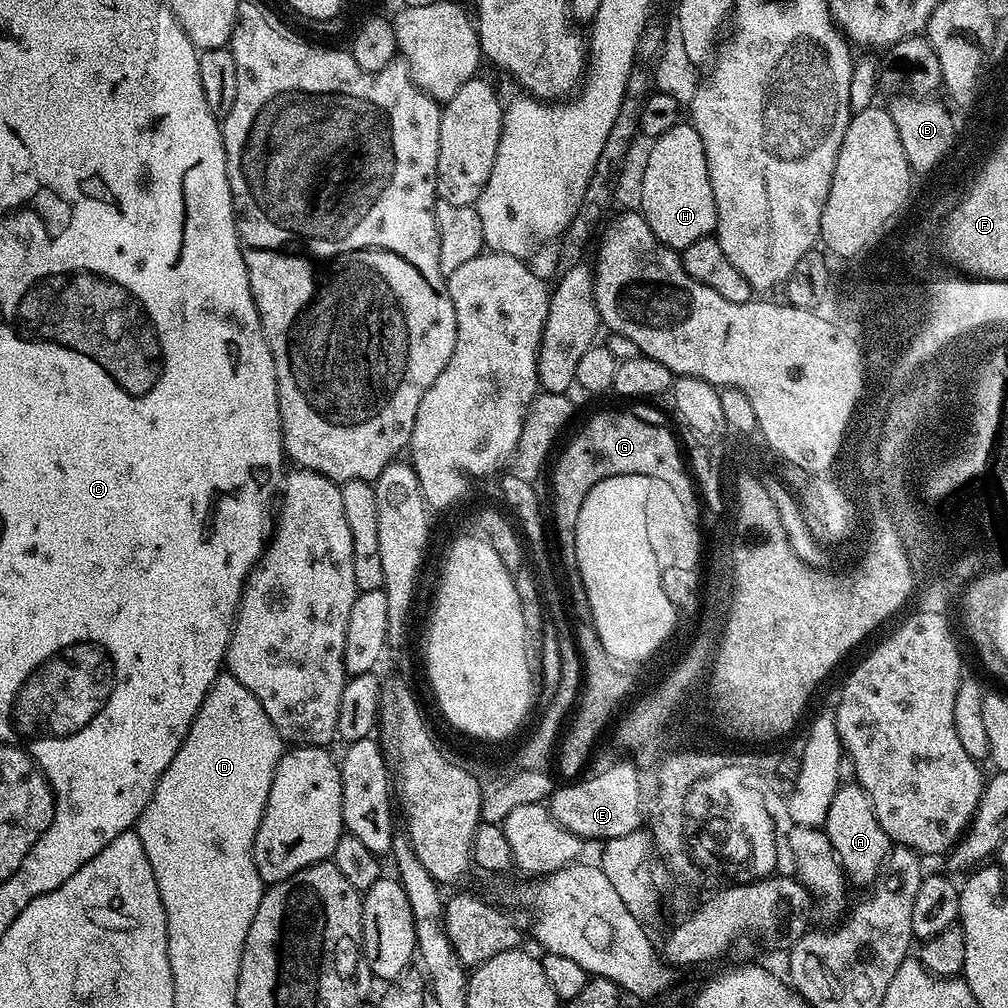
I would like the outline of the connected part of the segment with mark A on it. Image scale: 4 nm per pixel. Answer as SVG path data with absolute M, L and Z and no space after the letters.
M855 782L841 783L839 790L834 794L834 802L830 802L830 810L824 819L822 831L828 835L828 841L836 851L836 859L840 861L845 877L851 883L853 880L856 884L864 884L863 886L870 886L876 881L876 875L884 865L885 858L894 847L886 830L878 826L874 806L866 790L862 790L862 786Z

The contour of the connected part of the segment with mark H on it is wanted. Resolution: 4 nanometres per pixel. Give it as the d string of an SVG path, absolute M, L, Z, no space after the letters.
M688 122L674 125L666 130L666 134L655 137L651 144L644 173L640 176L638 208L650 230L654 230L654 238L658 238L658 242L668 248L682 250L716 231L714 190L710 186L706 150L698 130Z

